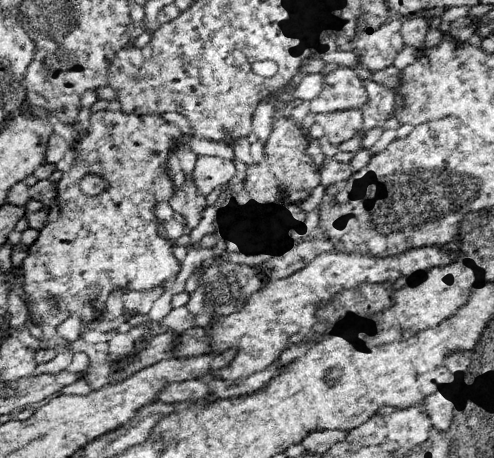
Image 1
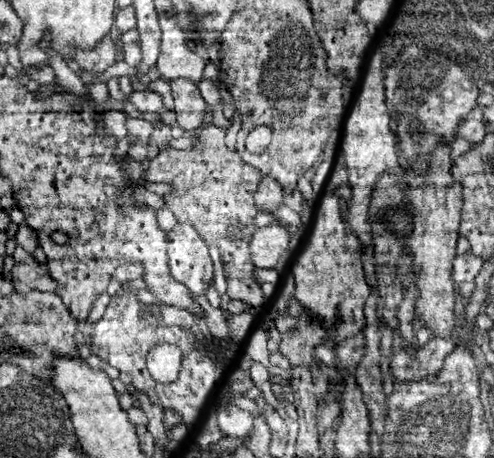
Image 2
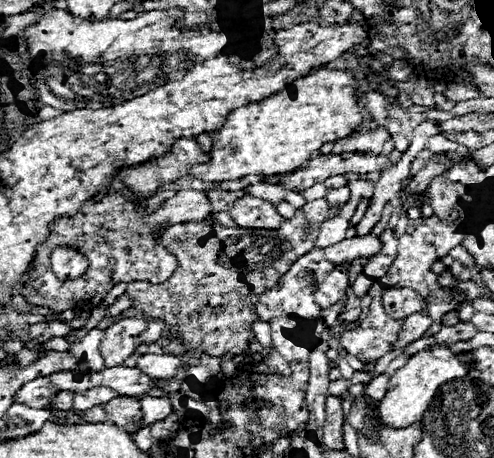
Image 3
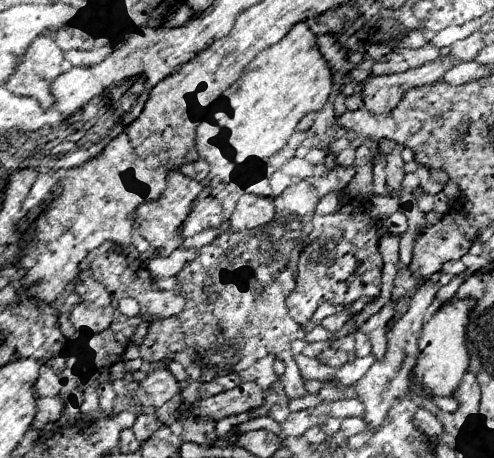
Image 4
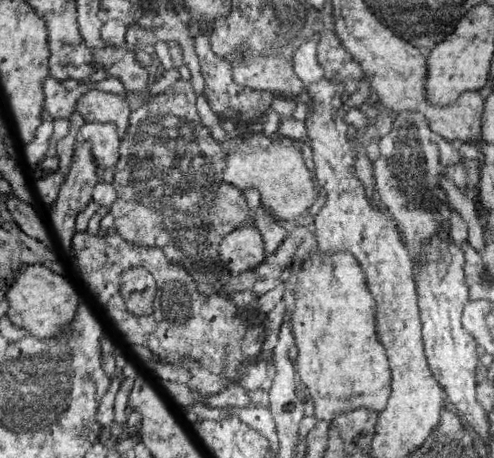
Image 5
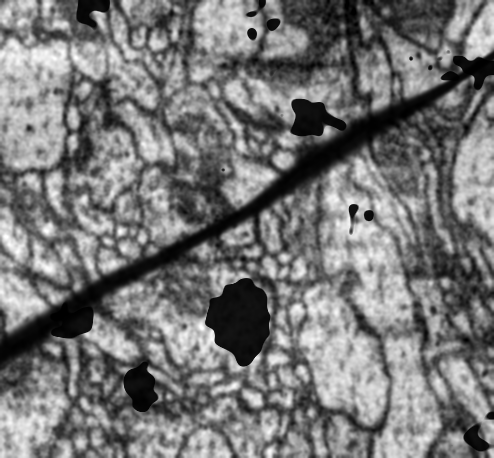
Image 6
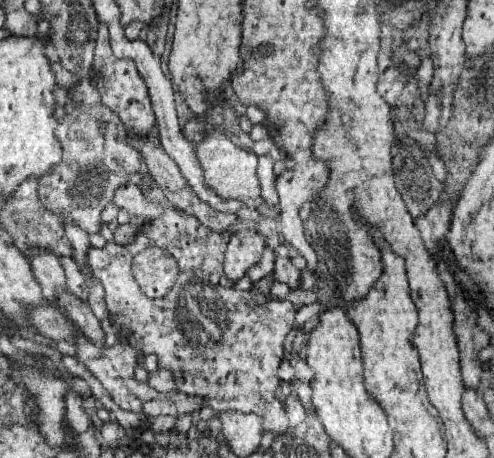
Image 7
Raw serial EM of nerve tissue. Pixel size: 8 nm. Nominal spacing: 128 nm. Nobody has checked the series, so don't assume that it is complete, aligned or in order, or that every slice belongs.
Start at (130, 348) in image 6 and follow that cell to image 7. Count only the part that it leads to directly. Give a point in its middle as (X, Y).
(46, 319)

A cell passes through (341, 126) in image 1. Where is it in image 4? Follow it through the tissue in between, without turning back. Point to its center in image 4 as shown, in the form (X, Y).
(156, 387)

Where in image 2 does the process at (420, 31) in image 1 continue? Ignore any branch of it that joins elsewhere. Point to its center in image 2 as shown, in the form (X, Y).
(125, 21)

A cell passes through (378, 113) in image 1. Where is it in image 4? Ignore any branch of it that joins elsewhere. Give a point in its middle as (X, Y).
(146, 425)

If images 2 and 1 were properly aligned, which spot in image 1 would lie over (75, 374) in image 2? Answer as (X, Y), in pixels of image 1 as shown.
(54, 103)

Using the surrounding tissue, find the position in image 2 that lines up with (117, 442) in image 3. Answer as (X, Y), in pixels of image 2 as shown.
(71, 63)

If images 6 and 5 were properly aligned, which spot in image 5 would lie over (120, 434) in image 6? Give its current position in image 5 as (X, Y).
(146, 444)

